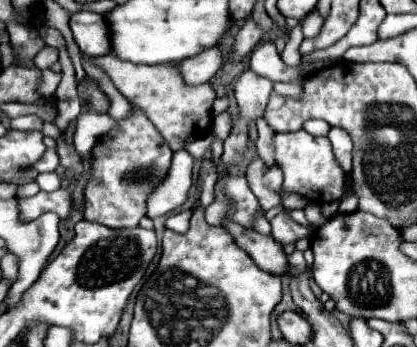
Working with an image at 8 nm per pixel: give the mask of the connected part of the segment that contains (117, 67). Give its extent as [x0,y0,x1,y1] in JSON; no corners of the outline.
[94,54,216,152]

